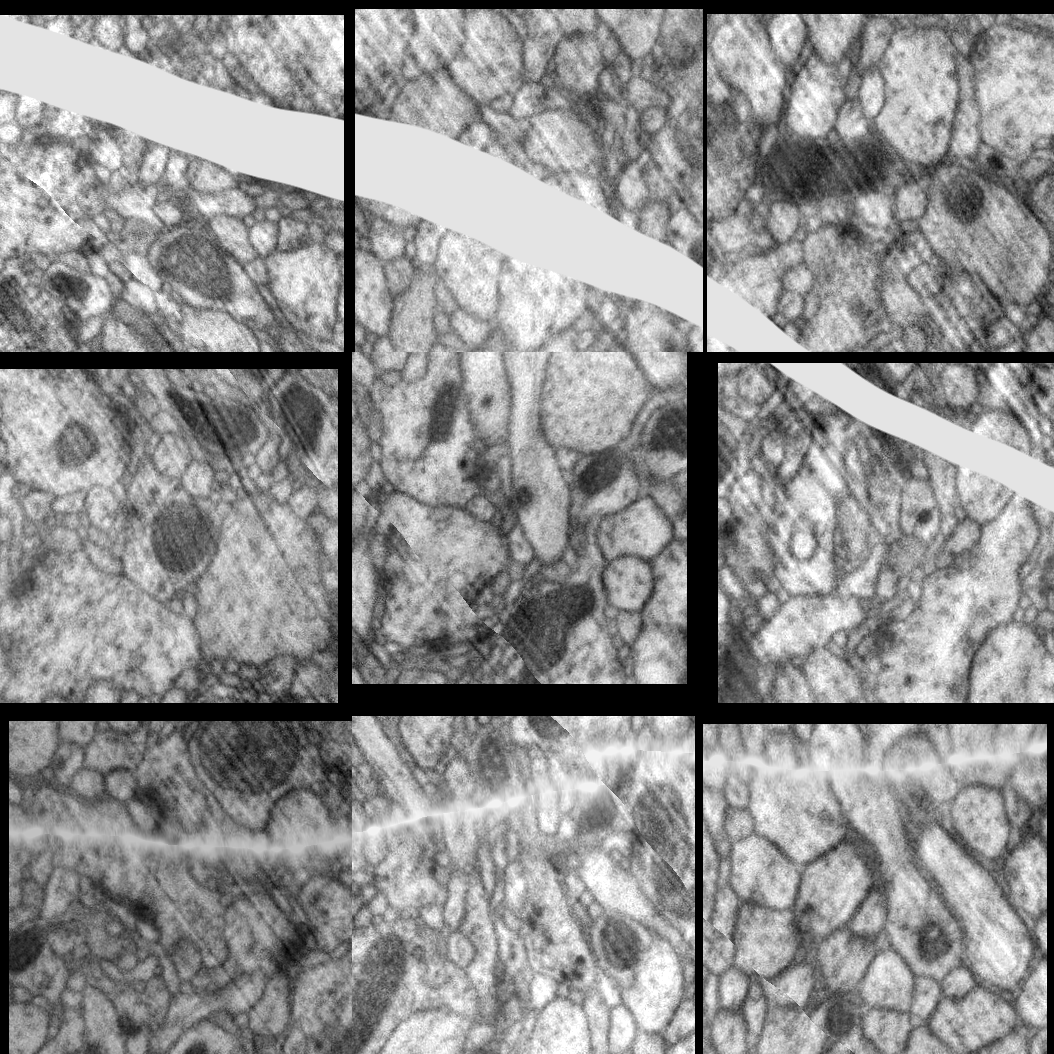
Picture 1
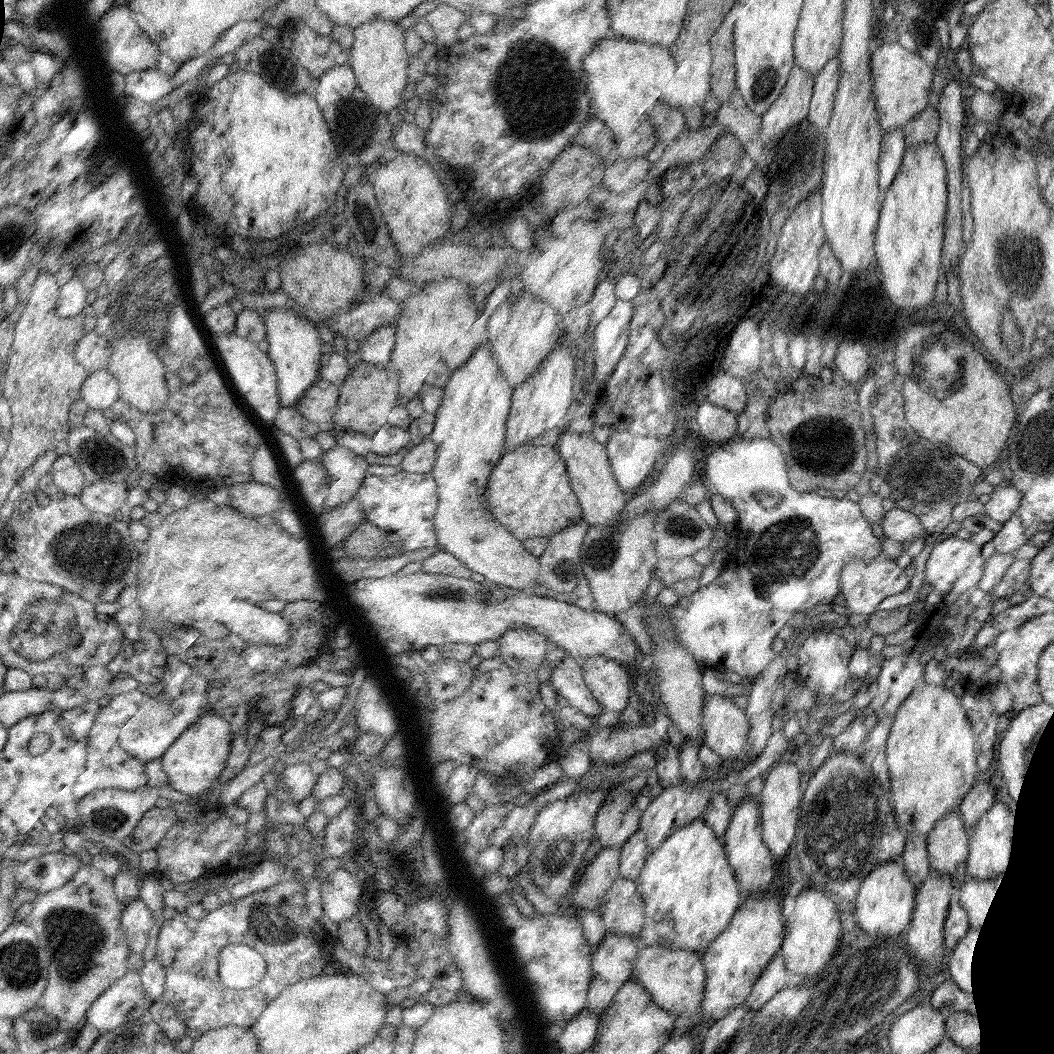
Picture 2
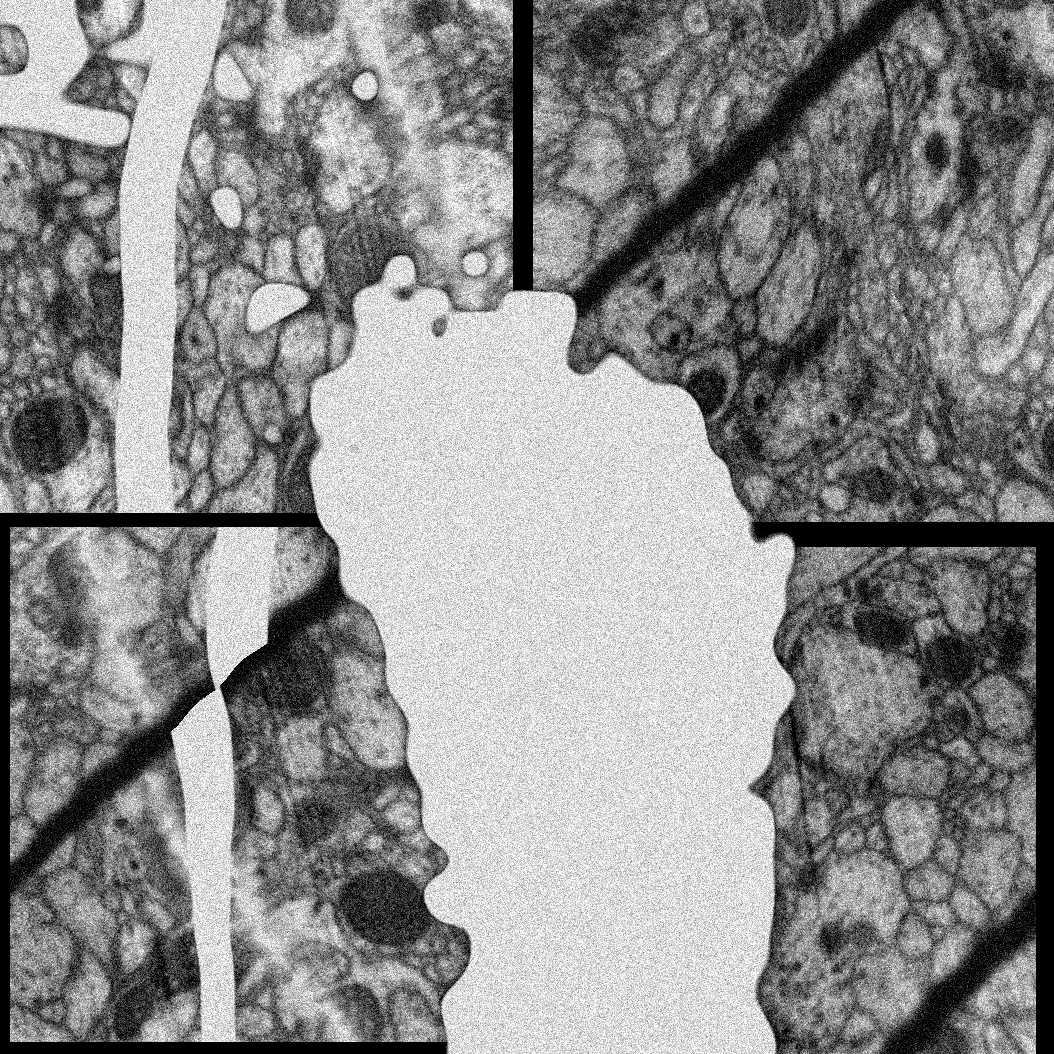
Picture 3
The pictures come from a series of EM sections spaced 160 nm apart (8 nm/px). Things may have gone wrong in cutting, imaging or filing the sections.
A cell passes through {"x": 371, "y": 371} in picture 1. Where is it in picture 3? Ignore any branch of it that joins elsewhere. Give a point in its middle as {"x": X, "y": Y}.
{"x": 914, "y": 939}

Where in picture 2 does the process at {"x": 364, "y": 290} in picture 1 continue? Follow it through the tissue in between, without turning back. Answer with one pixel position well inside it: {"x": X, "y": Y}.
{"x": 295, "y": 351}

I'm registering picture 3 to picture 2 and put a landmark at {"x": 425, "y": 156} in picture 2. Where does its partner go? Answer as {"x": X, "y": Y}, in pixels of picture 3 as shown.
{"x": 1020, "y": 681}

